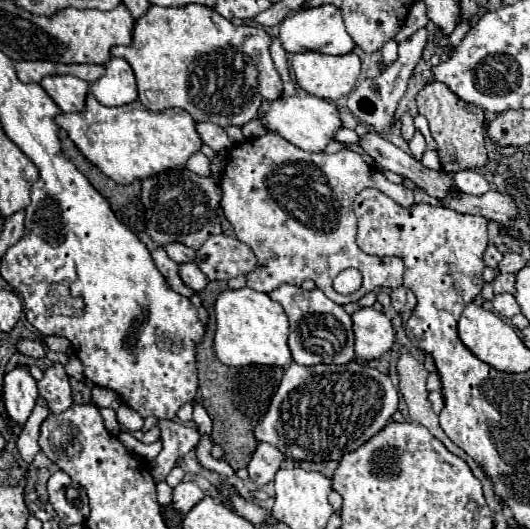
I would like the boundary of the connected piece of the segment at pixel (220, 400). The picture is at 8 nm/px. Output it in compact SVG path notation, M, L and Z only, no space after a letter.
M207 325L207 331L197 347L197 369L199 369L199 403L207 409L209 417L213 419L213 439L223 445L225 449L225 461L237 471L245 467L257 447L257 441L253 437L255 425L261 421L261 417L267 413L267 407L271 403L271 397L277 391L277 385L281 383L283 369L281 367L261 367L261 365L249 365L245 369L231 369L223 365L213 351L213 325Z

